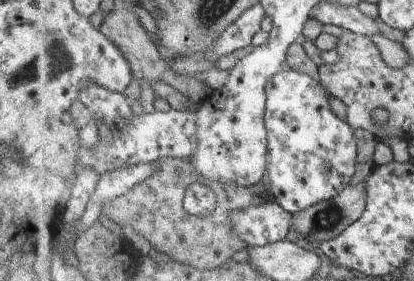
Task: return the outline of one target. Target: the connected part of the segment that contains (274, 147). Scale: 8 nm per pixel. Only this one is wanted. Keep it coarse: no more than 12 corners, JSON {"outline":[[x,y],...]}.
{"outline":[[294,68],[265,89],[272,198],[294,214],[356,174],[354,128]]}

